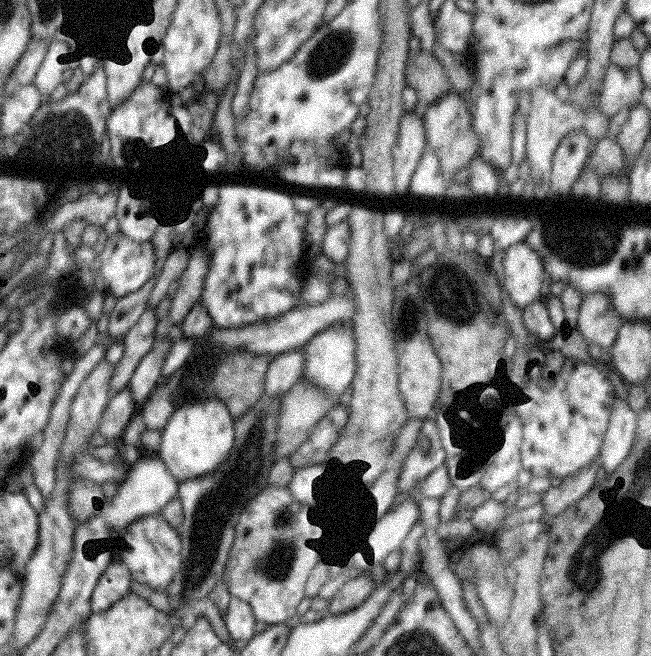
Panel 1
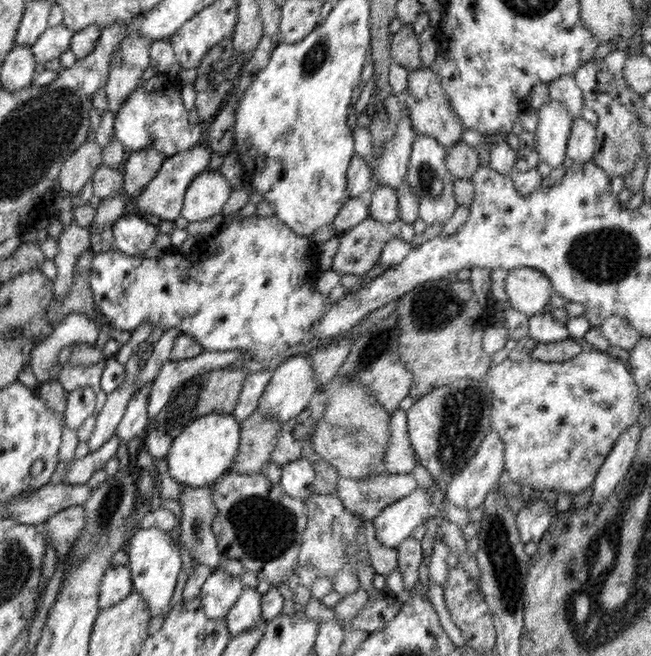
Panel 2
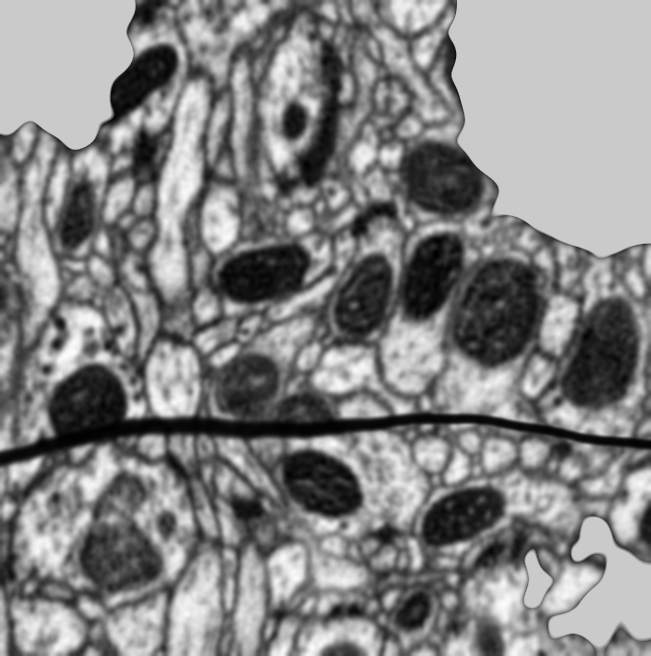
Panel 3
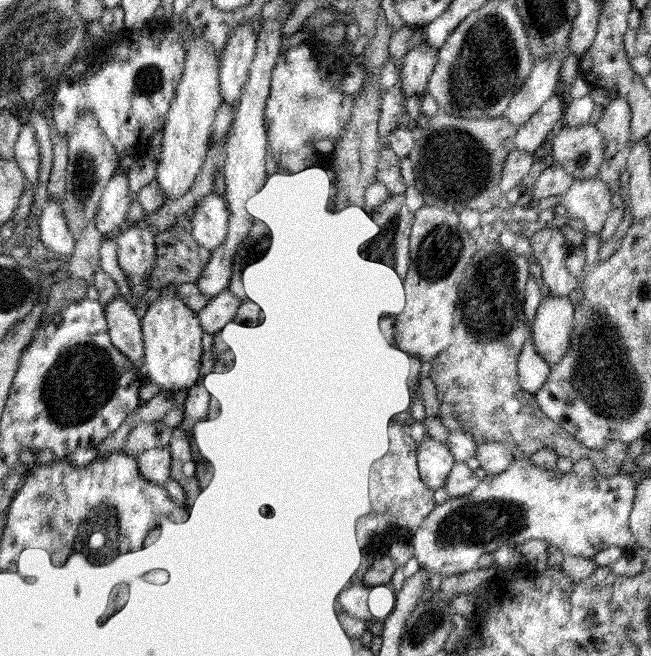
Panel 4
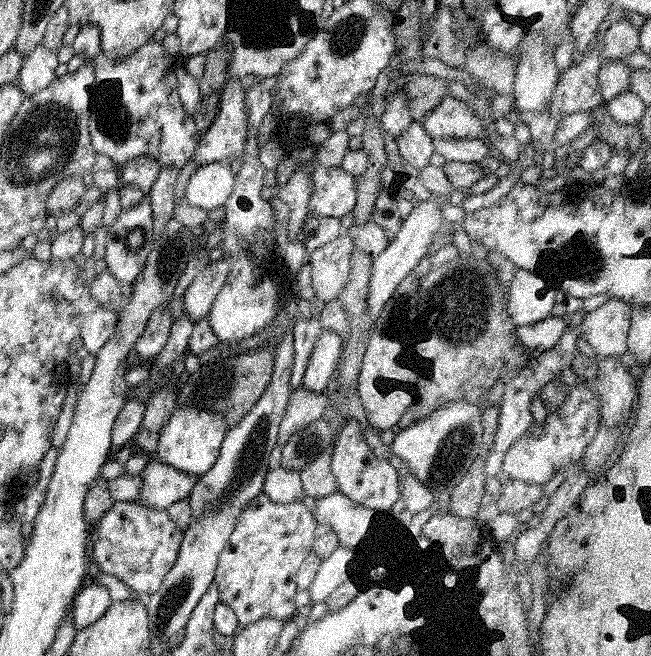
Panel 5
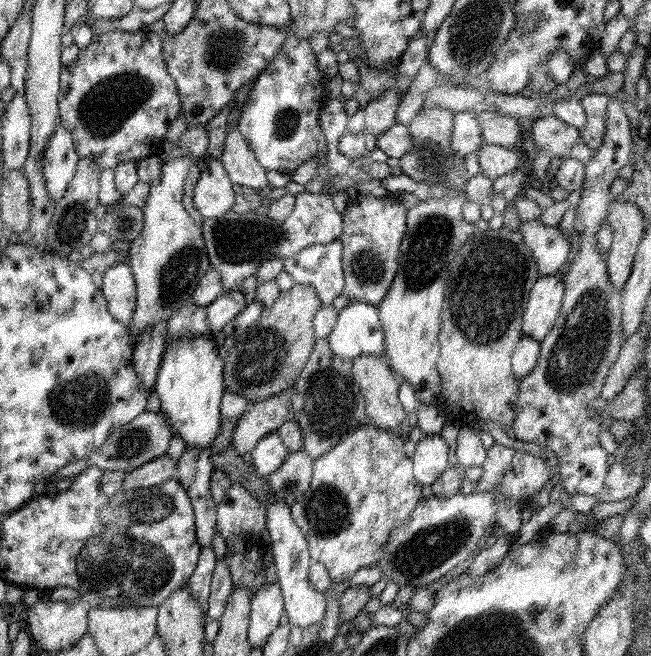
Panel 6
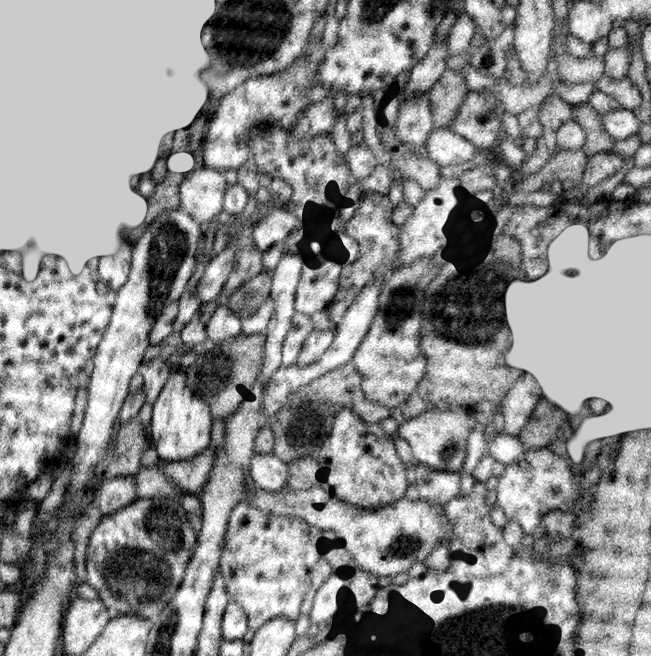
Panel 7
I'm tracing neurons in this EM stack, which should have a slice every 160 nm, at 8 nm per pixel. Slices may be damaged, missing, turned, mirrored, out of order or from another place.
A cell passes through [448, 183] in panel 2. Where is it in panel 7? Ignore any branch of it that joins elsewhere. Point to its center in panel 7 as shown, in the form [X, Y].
[415, 121]

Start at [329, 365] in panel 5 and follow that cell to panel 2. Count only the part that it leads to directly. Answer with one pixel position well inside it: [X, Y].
[293, 384]

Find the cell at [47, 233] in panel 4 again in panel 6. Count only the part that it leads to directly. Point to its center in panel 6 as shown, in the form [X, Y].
[62, 155]

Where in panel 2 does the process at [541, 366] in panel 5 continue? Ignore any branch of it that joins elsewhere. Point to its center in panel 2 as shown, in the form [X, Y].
[469, 489]

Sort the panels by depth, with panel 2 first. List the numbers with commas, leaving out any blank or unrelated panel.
2, 1, 5, 7, 6, 3, 4

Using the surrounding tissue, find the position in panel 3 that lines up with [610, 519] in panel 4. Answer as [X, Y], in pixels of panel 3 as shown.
[591, 510]

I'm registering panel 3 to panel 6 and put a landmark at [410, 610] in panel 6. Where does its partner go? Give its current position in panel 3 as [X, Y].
[428, 575]

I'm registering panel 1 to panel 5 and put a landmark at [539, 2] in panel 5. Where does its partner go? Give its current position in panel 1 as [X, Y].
[536, 7]

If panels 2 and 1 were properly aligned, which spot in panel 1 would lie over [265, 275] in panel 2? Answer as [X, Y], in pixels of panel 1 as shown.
[263, 245]

